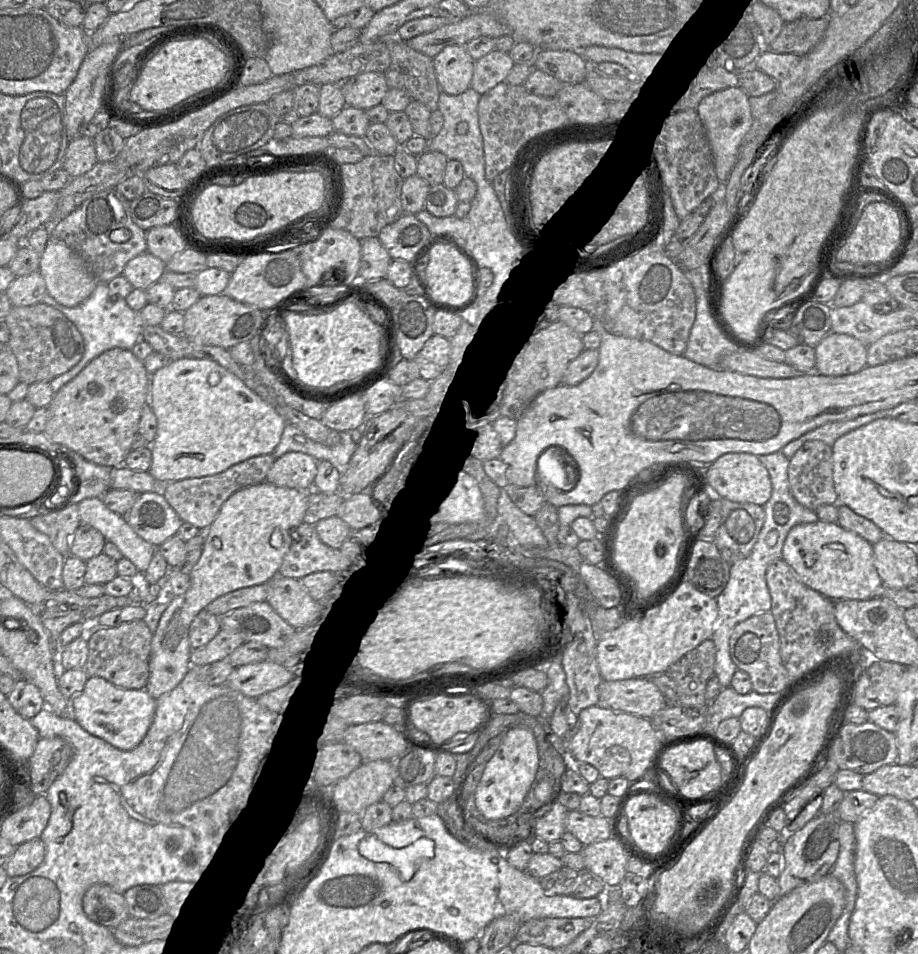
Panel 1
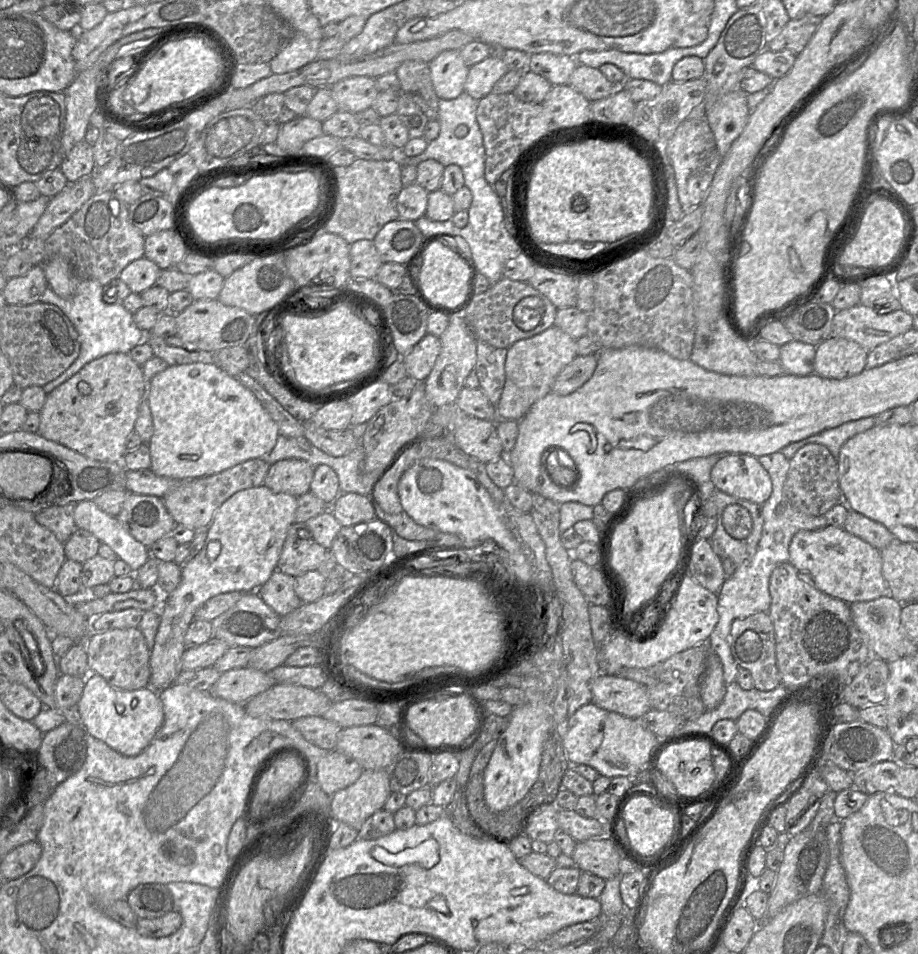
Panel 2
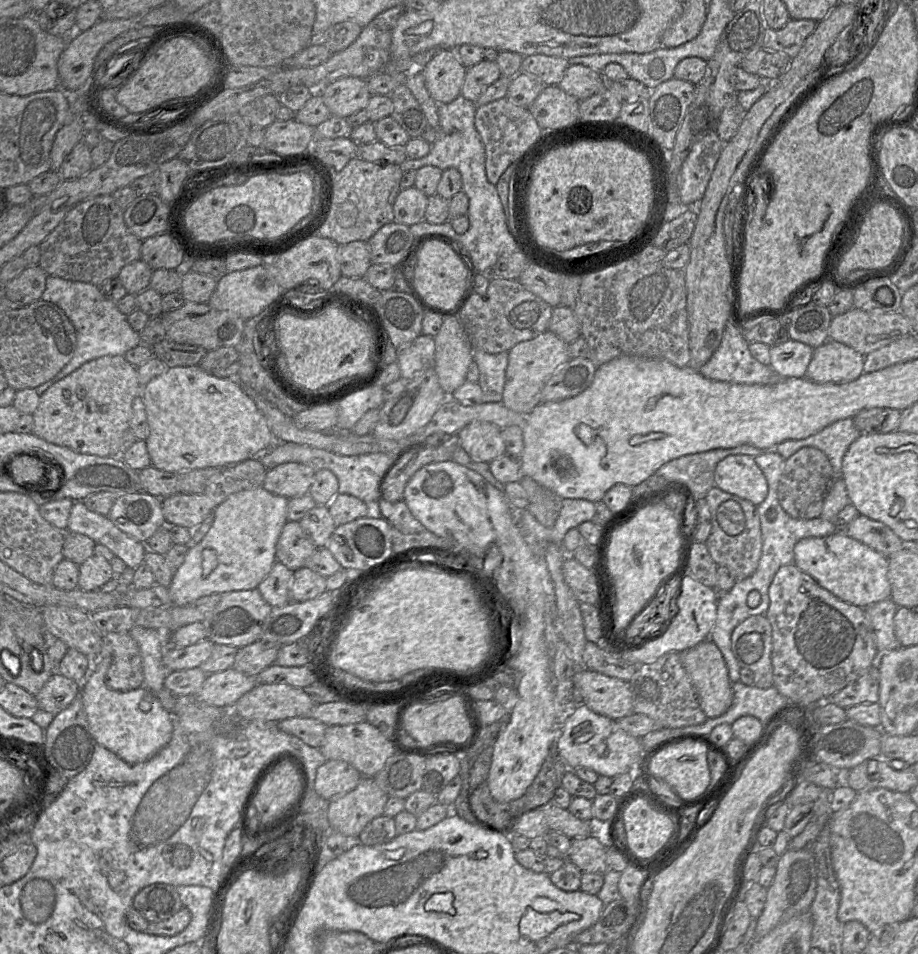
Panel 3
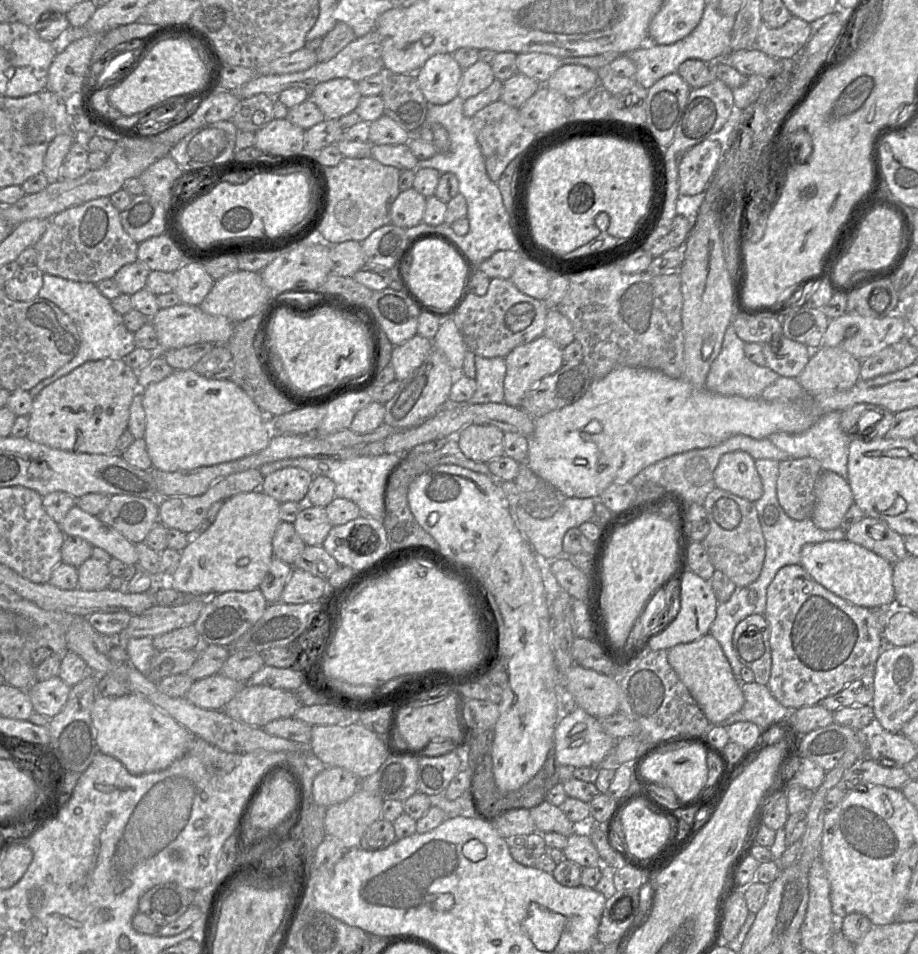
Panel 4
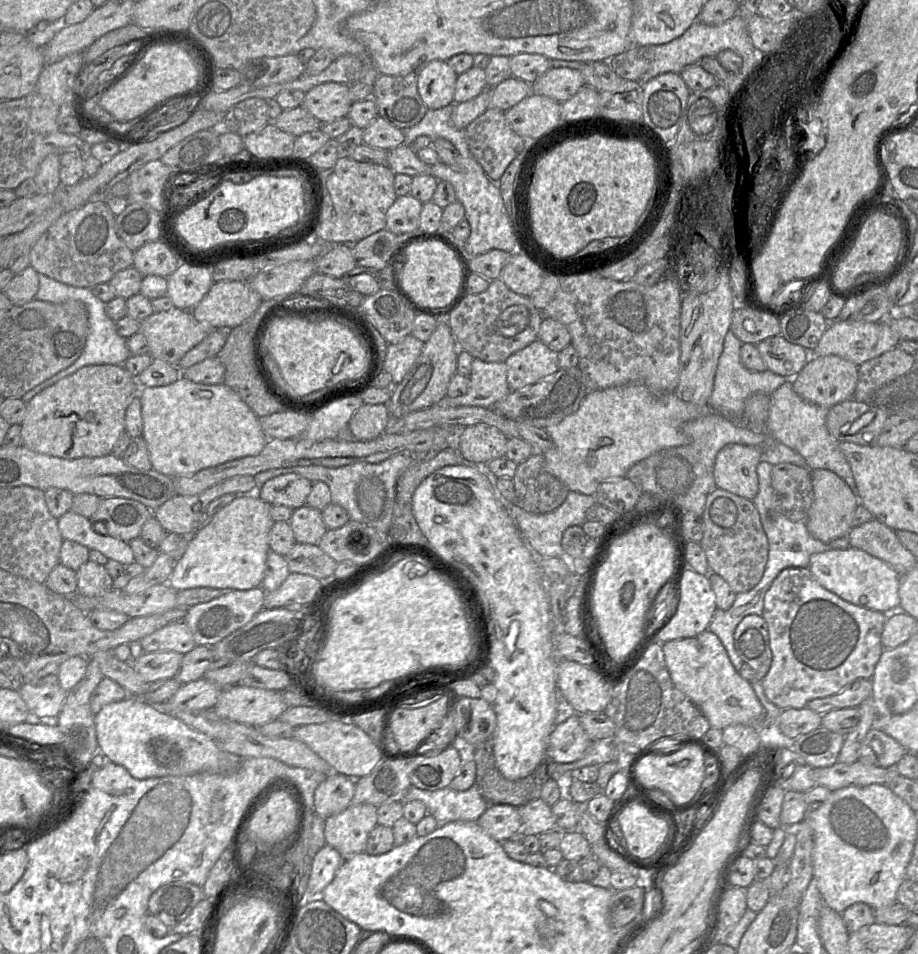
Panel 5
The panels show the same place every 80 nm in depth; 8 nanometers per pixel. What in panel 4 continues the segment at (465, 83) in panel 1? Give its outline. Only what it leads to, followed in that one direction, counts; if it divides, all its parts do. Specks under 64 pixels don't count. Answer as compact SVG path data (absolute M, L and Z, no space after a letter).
M436 54L414 73L418 86L431 105L443 105L458 96L463 69L453 54Z

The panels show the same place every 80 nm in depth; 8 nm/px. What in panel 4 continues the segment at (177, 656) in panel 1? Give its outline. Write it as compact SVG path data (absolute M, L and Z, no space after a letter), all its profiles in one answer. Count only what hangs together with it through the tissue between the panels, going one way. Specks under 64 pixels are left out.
M261 490L239 493L223 501L212 525L203 533L192 536L181 551L179 565L167 584L177 591L201 598L230 591L250 592L258 589L274 559L272 540L281 522L280 504Z

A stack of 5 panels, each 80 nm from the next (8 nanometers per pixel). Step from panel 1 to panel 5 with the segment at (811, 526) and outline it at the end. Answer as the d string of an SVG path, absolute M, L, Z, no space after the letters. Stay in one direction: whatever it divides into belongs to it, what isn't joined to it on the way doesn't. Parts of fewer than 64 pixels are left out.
M850 546L814 553L810 556L808 569L820 585L853 605L884 613L900 603L900 575L884 561L863 550Z

